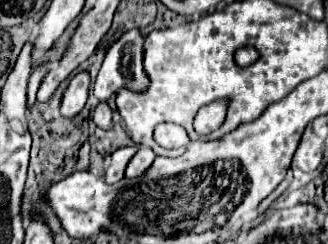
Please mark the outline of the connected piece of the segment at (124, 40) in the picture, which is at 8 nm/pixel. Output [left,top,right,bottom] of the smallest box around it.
[93,30,149,100]

